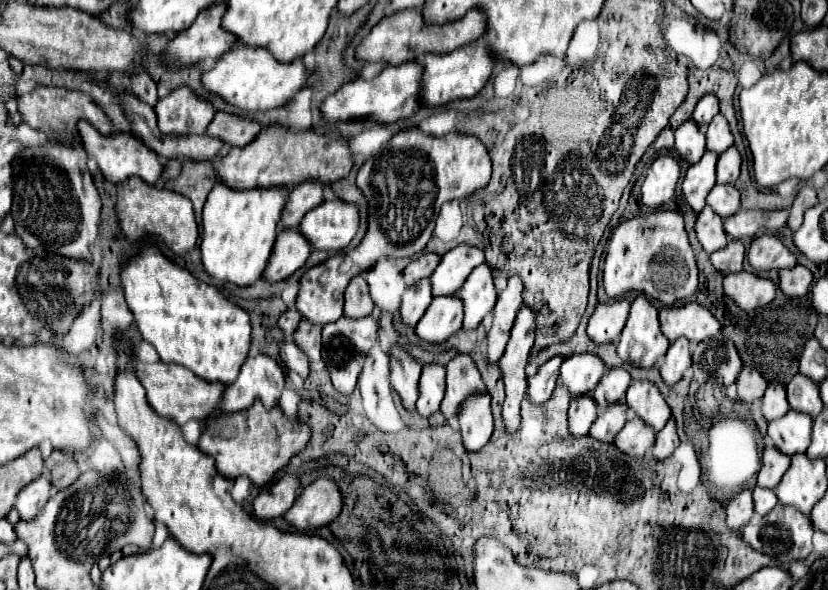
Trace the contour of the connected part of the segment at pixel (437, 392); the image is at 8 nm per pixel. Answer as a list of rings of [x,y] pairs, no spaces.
[[[426,365],[420,377],[420,397],[416,401],[416,411],[422,417],[430,417],[440,409],[446,389],[446,369],[442,365]]]

